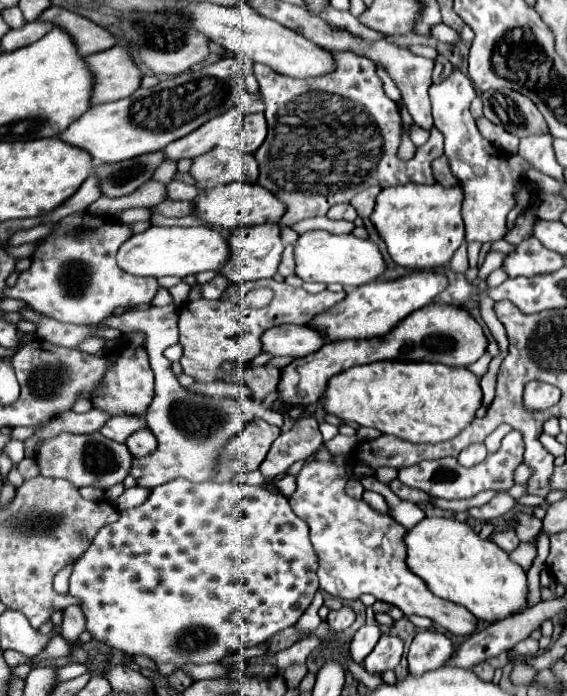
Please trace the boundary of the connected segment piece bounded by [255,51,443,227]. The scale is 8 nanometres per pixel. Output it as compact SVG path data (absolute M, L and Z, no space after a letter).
M333 51L337 69L333 75L315 77L315 79L293 79L285 75L277 75L273 69L265 65L255 65L255 77L259 81L259 93L265 103L265 119L267 119L267 139L255 151L255 159L259 163L259 179L257 183L269 189L277 199L285 205L285 213L281 225L295 225L301 219L325 215L337 203L349 203L359 191L379 185L381 189L391 185L405 183L423 183L433 185L435 177L431 171L431 163L443 155L443 135L433 127L431 139L417 149L411 161L397 159L399 133L401 133L401 117L395 103L385 95L383 81L377 77L375 65L359 57L355 53Z

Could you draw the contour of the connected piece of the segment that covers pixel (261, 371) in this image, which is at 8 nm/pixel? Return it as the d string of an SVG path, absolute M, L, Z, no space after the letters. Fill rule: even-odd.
M253 367L253 369L245 369L235 383L247 385L251 389L253 401L263 401L265 395L275 391L277 381L279 381L277 367Z

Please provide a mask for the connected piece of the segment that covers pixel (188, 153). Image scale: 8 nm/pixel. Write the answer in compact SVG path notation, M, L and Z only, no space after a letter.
M231 109L211 121L207 121L205 125L201 125L199 129L195 129L193 133L185 135L183 139L177 139L175 143L169 143L163 149L165 159L169 161L181 161L181 159L195 159L203 153L207 153L209 149L215 147L217 139L223 137L227 131L239 127L241 123L241 113L239 109Z

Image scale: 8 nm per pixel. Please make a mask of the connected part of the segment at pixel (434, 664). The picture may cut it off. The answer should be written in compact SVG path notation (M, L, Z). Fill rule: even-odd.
M419 631L409 647L409 673L423 675L427 671L435 671L451 659L455 653L451 639L441 631Z

